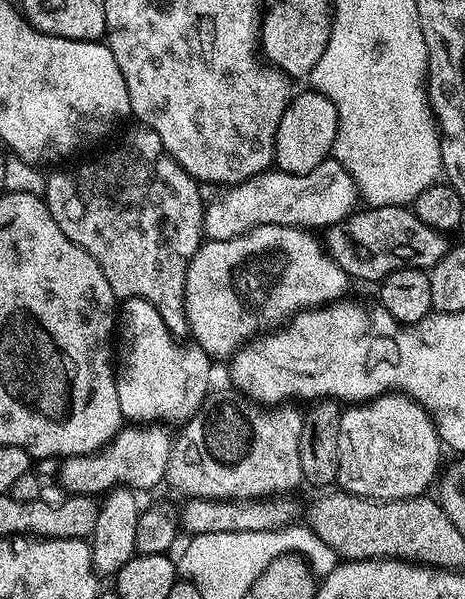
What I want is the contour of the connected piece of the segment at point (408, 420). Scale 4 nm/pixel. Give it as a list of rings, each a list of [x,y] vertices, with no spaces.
[[[398,393],[354,404],[341,414],[339,471],[336,484],[357,497],[390,501],[420,497],[433,481],[441,461],[443,442],[429,413],[417,401]]]

